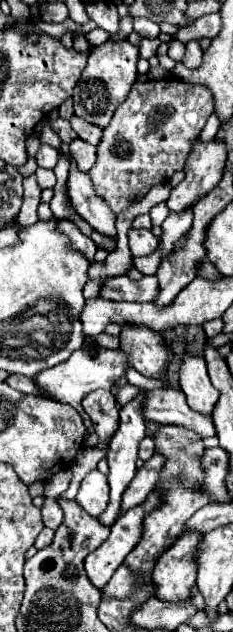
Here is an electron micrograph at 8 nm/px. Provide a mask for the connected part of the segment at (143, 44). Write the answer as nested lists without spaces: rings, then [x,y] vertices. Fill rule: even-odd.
[[[135,31],[129,35],[129,41],[131,41],[133,45],[139,47],[143,59],[151,59],[151,57],[157,53],[157,47],[161,45],[159,39],[147,39],[147,37],[141,37],[141,35],[135,33]]]

